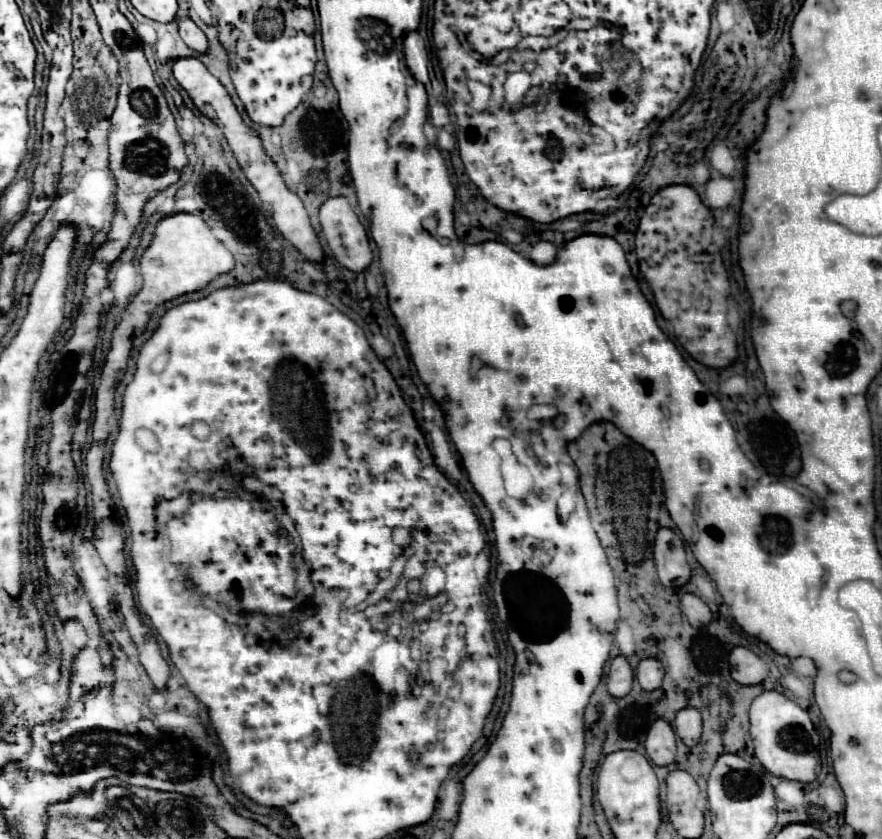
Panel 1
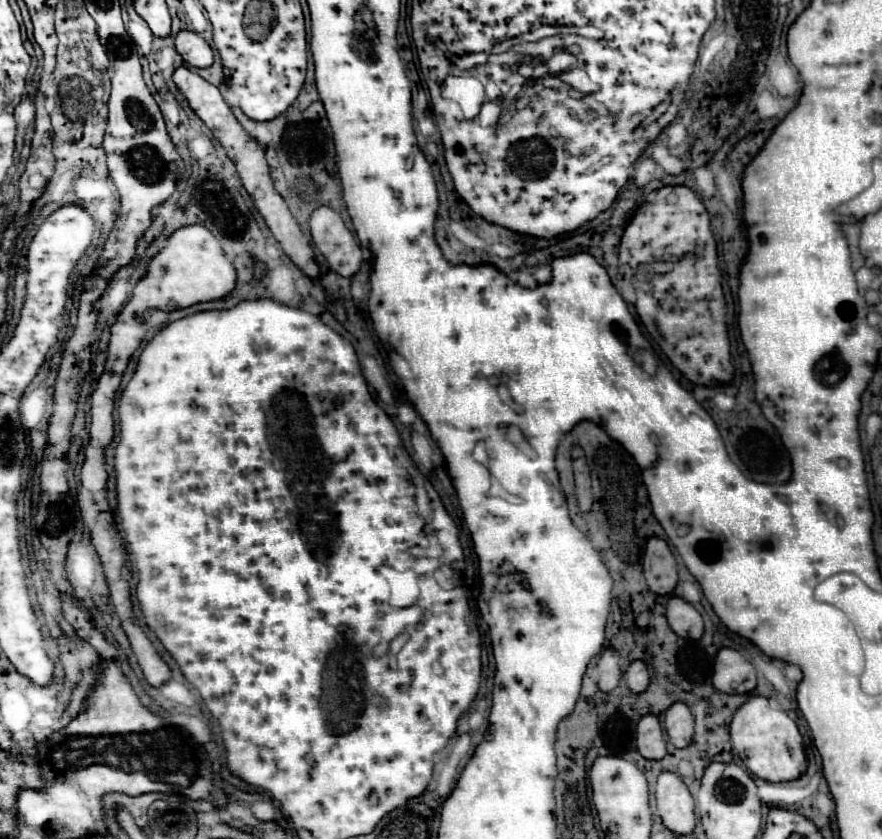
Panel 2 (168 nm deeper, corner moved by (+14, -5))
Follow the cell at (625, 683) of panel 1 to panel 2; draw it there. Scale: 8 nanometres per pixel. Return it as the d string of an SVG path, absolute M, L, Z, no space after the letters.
M610 647L604 649L604 653L602 653L602 657L600 657L600 661L598 661L596 667L598 667L598 673L600 673L600 677L598 677L598 687L600 687L600 691L610 693L610 691L618 685L620 675L622 675L618 651L614 651L614 649L610 649Z

